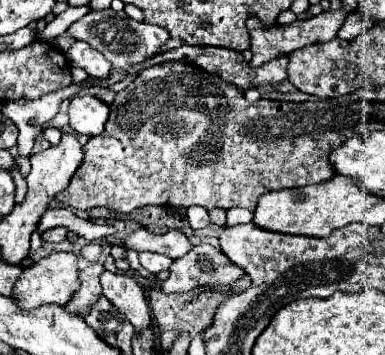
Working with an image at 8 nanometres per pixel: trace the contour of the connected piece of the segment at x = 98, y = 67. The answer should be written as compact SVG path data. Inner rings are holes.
M74 42L72 48L66 52L66 60L72 66L84 68L90 78L108 78L112 68L110 62L86 42Z

